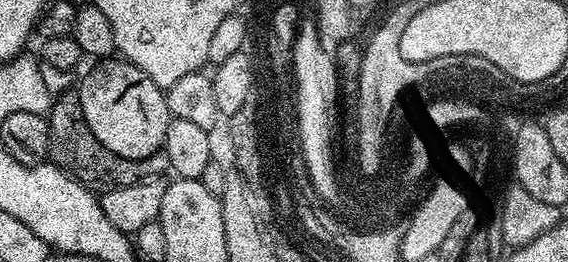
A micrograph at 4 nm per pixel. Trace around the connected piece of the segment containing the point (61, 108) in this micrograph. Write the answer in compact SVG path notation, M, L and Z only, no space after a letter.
M75 91L64 92L52 101L52 108L46 117L48 121L48 156L51 163L57 164L82 184L92 188L107 190L122 186L136 185L139 180L151 176L164 176L170 169L170 154L163 150L150 154L141 160L122 158L114 154L114 150L106 150L98 138L86 126L84 117L80 115L80 97Z

